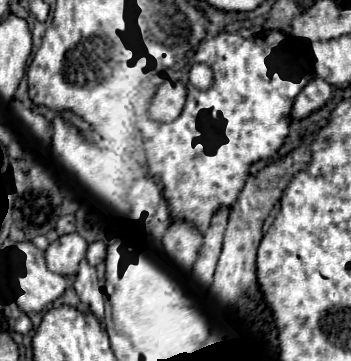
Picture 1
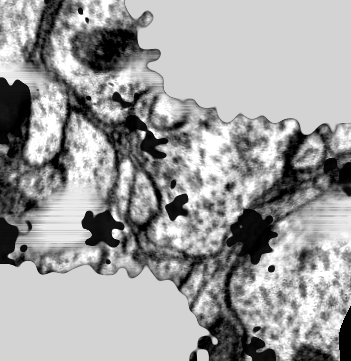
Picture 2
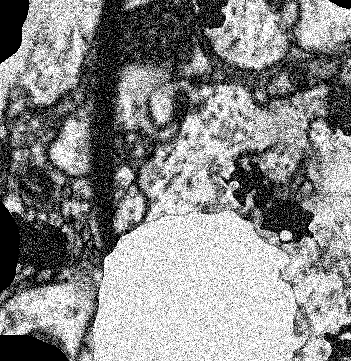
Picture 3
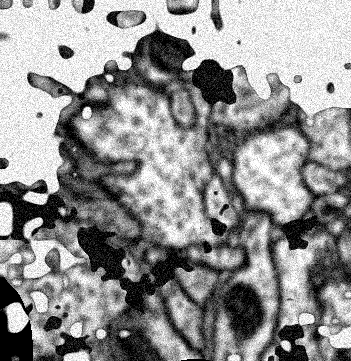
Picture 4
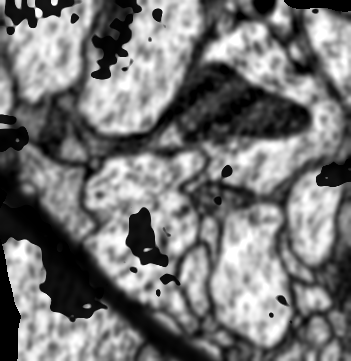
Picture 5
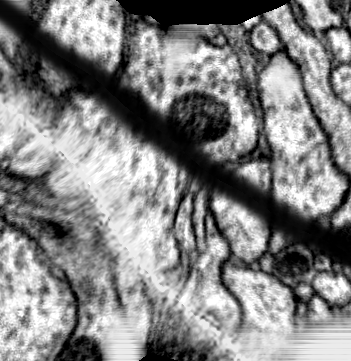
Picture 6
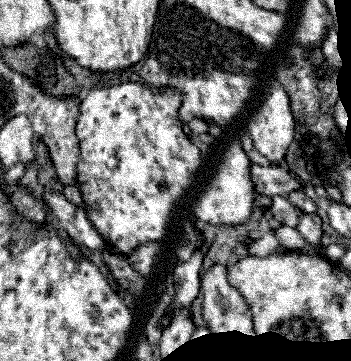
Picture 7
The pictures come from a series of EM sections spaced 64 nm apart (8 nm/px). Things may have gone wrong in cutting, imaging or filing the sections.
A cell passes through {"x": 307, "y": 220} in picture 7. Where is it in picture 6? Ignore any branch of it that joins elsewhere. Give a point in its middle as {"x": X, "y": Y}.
{"x": 319, "y": 315}

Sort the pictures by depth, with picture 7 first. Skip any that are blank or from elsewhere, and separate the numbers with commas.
7, 5, 3, 4, 2, 6, 1

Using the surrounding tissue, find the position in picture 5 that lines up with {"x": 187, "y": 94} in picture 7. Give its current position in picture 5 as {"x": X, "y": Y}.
{"x": 202, "y": 161}

